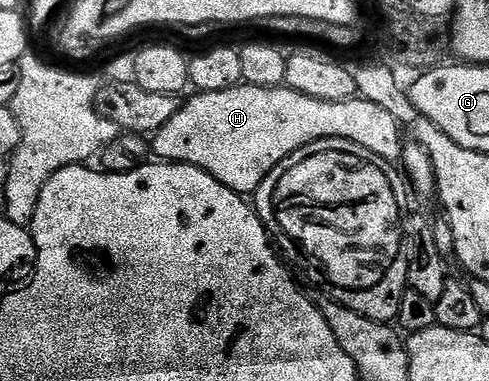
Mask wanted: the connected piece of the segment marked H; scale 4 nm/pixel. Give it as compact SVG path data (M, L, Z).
M240 85L217 93L200 91L192 96L165 121L160 131L154 132L154 158L193 165L244 197L254 196L261 181L265 181L285 157L322 139L348 139L365 149L375 147L377 157L385 161L400 162L391 155L391 123L395 118L368 99L356 97L343 103L317 101L317 97L305 97L305 93L297 93L286 85Z

